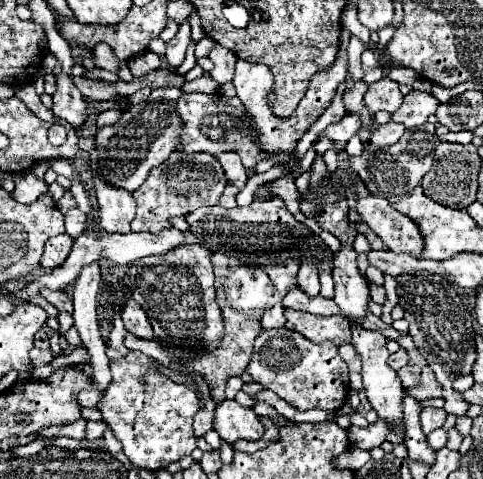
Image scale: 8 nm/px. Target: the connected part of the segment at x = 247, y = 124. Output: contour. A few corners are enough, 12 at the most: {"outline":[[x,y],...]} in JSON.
{"outline":[[183,94],[185,154],[237,152],[247,170],[267,154],[239,98]]}

